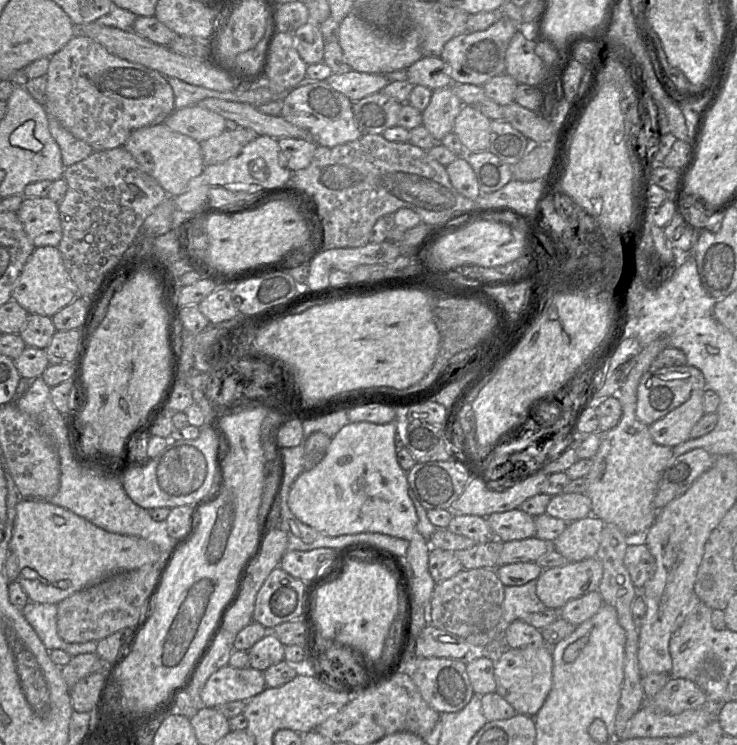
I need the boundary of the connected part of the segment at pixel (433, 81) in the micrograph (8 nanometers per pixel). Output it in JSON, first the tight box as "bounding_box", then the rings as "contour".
{"bounding_box":[406,57,452,91],"contour":[[[422,57],[406,69],[407,80],[432,91],[452,85],[452,78],[441,57]]]}

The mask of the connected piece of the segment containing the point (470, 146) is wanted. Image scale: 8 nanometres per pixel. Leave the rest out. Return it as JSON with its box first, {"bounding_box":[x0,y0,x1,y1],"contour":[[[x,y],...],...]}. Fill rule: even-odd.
{"bounding_box":[453,105,491,153],"contour":[[[463,105],[455,119],[453,132],[459,137],[465,153],[489,150],[491,120],[472,105]]]}

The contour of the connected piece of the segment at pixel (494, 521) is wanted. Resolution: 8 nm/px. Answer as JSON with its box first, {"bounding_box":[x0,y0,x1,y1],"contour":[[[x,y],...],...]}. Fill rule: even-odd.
{"bounding_box":[486,508,535,543],"contour":[[[519,508],[493,513],[487,516],[486,520],[495,539],[503,543],[535,537],[534,517]]]}

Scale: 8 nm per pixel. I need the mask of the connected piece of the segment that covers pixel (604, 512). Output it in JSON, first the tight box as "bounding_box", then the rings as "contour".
{"bounding_box":[586,334,674,537],"contour":[[[661,334],[643,347],[634,359],[634,364],[617,393],[622,405],[621,419],[614,428],[600,434],[600,445],[592,457],[593,465],[587,474],[586,495],[591,500],[590,515],[600,518],[605,524],[617,526],[627,537],[644,535],[654,523],[658,511],[654,509],[653,499],[658,481],[674,457],[674,447],[655,443],[649,426],[639,421],[635,413],[640,379],[653,360],[667,347],[669,336]]]}

